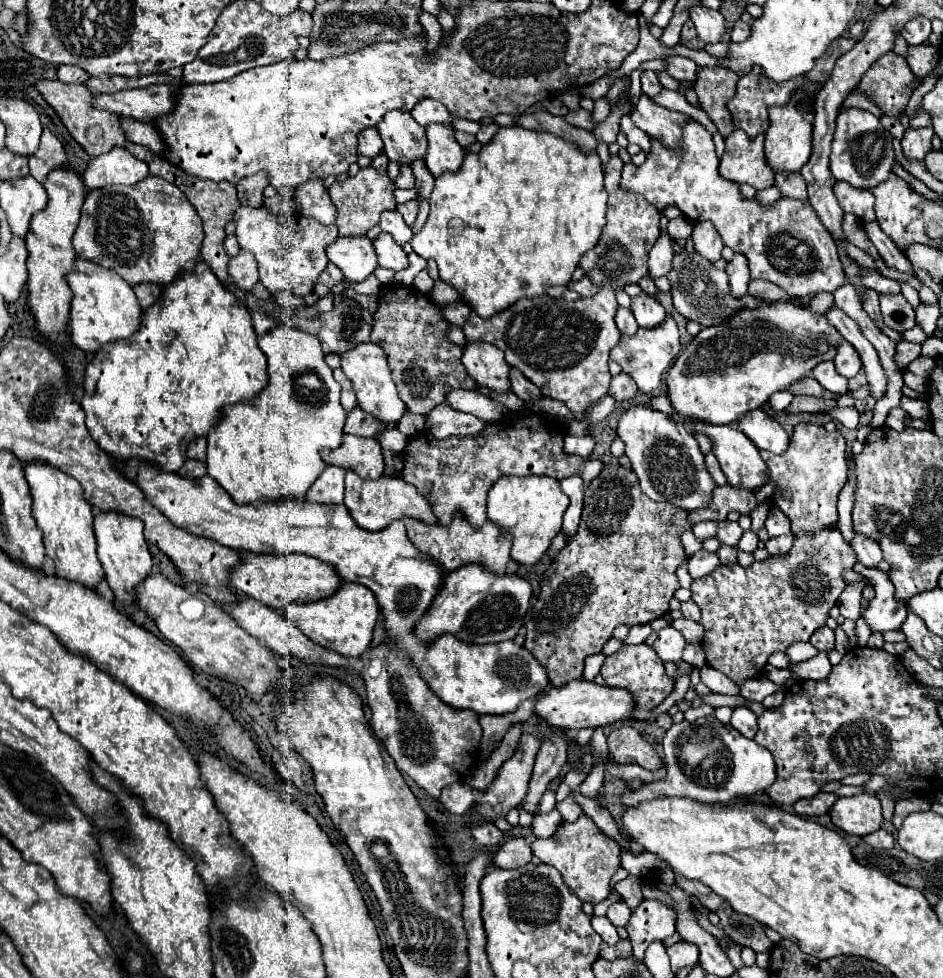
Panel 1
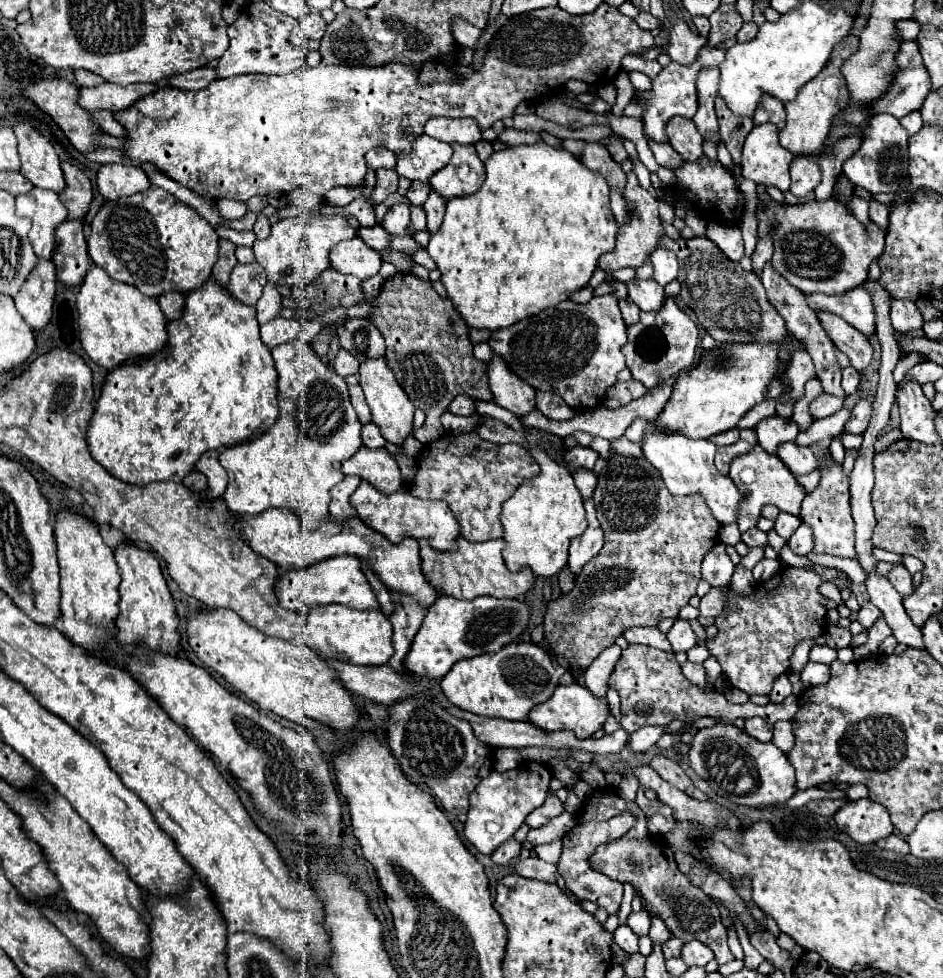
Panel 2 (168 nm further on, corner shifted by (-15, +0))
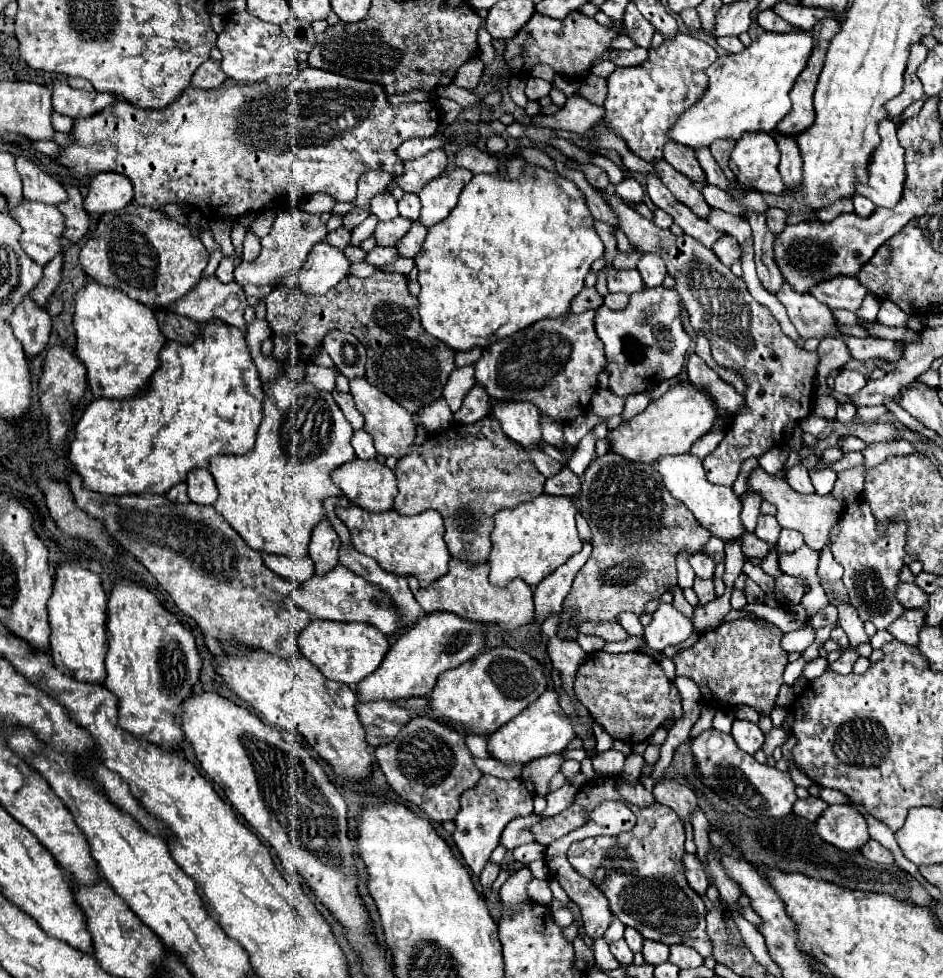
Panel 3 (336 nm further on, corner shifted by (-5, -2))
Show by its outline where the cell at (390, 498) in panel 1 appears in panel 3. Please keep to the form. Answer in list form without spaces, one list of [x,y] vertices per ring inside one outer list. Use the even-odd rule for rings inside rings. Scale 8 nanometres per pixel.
[[[349,504],[347,508],[337,506],[335,514],[349,528],[355,550],[375,558],[377,564],[387,572],[399,576],[417,576],[419,584],[427,586],[433,580],[445,576],[445,572],[449,570],[451,554],[443,540],[445,524],[443,524],[443,516],[435,510],[425,510],[415,516],[403,516],[397,514],[395,510],[371,512],[355,504]]]

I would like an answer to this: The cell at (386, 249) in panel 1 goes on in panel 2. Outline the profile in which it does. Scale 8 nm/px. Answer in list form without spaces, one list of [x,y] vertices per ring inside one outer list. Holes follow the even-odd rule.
[[[371,226],[371,228],[359,228],[357,236],[363,238],[363,242],[367,242],[367,246],[371,246],[373,250],[385,250],[389,248],[389,234],[387,230],[383,230],[383,226]]]

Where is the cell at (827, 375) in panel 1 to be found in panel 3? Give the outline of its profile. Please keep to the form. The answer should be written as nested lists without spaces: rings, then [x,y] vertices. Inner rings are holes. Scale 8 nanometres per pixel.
[[[841,370],[839,376],[835,378],[835,392],[841,392],[845,396],[853,396],[855,392],[859,392],[863,386],[867,384],[865,376],[861,372],[855,370]]]

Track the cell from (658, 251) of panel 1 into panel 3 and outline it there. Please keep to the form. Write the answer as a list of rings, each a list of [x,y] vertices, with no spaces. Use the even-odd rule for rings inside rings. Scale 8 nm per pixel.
[[[643,254],[639,258],[639,264],[637,264],[637,270],[645,282],[647,288],[653,288],[653,286],[659,286],[667,274],[667,268],[665,268],[665,262],[661,260],[661,256],[655,256],[655,254]]]

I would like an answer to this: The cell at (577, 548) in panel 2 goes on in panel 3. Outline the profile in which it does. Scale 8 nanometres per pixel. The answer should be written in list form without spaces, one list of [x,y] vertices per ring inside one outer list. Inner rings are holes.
[[[583,540],[583,548],[577,554],[573,554],[569,562],[557,568],[553,576],[547,576],[545,580],[541,580],[541,584],[537,584],[533,592],[537,624],[541,624],[551,612],[561,612],[561,604],[571,590],[573,578],[579,572],[579,568],[589,560],[589,556],[591,556],[591,542]]]

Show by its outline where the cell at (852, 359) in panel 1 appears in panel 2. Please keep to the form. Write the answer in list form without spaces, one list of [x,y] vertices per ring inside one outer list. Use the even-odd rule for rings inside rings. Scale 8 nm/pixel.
[[[815,310],[815,316],[819,318],[823,330],[833,340],[833,344],[843,354],[847,354],[847,358],[851,360],[851,366],[855,370],[865,370],[873,358],[873,346],[871,346],[869,338],[863,338],[863,334],[859,334],[859,330],[855,330],[851,324],[843,322],[843,318],[839,318],[837,314],[831,314],[825,310]]]

